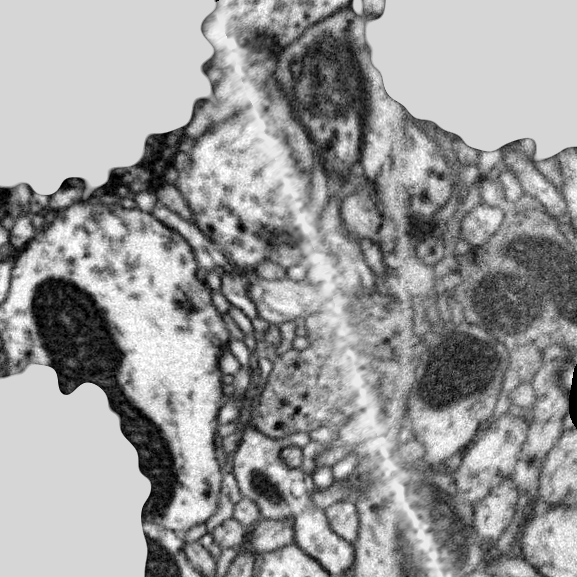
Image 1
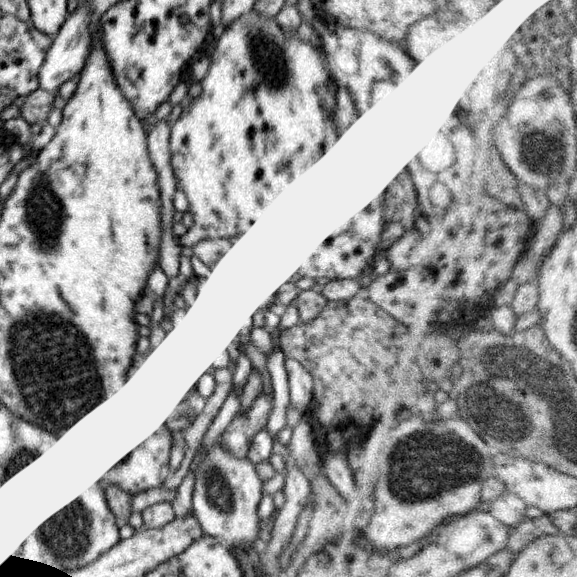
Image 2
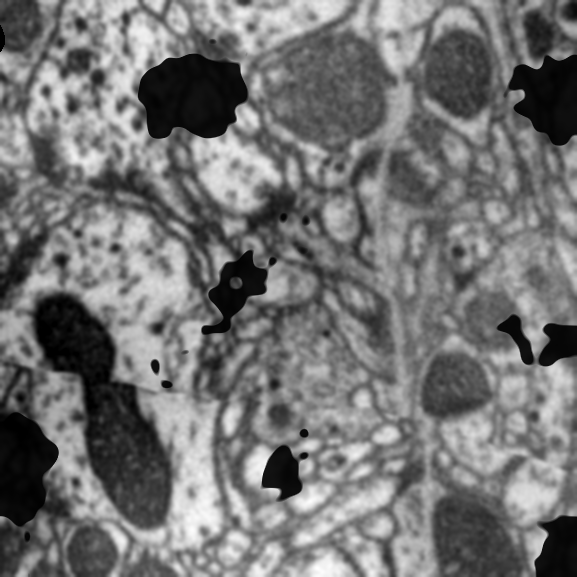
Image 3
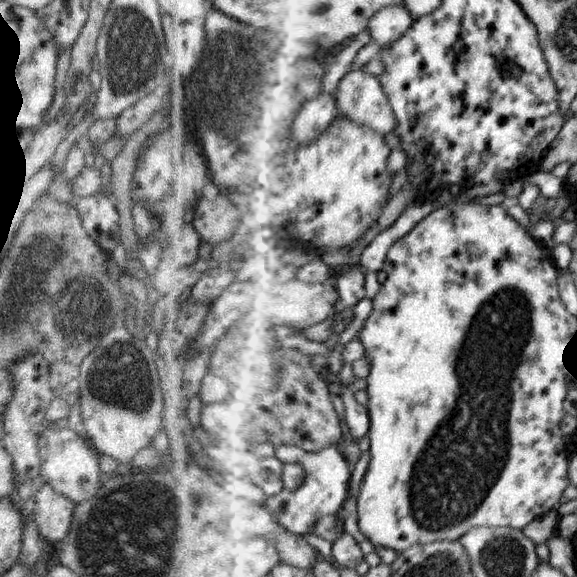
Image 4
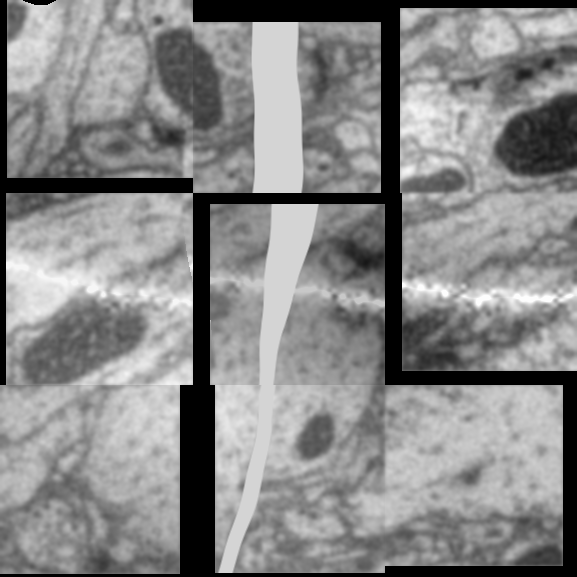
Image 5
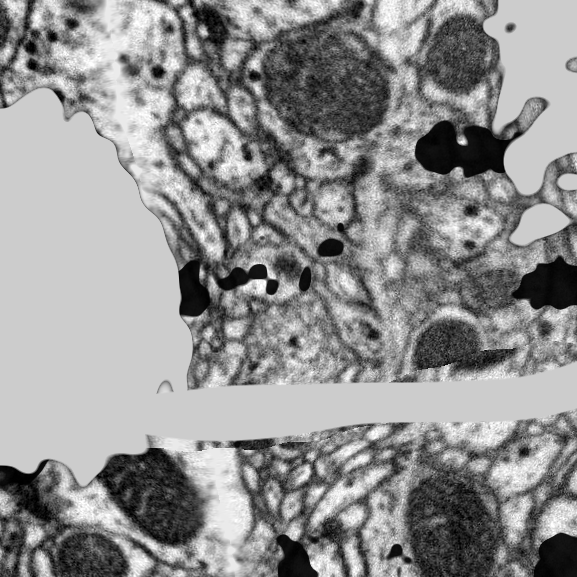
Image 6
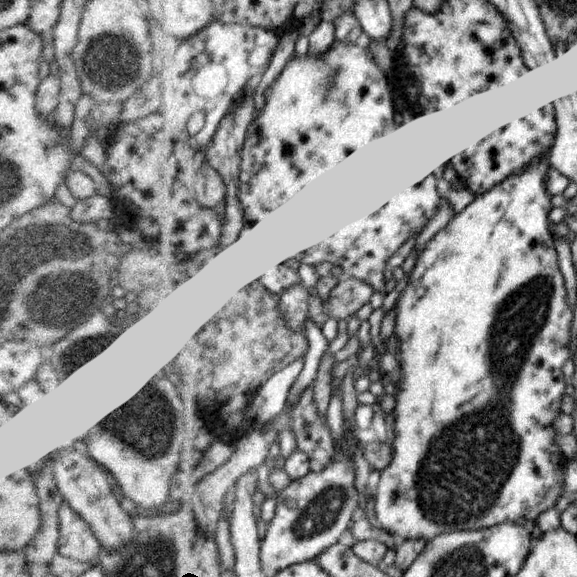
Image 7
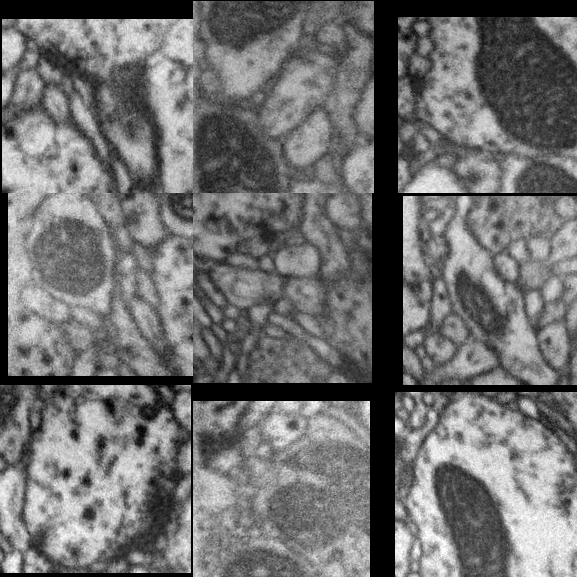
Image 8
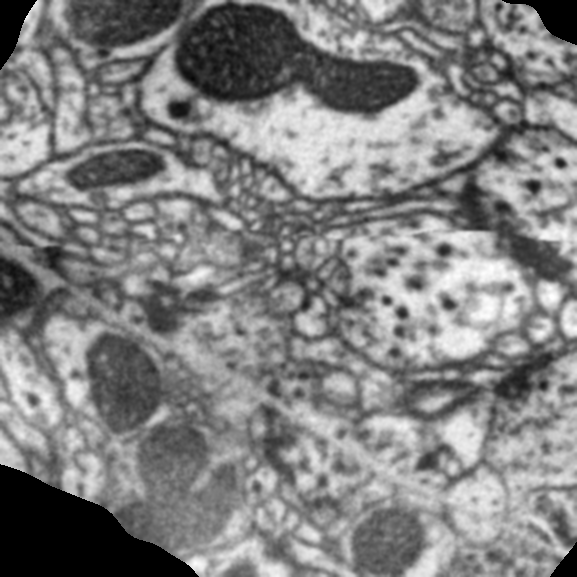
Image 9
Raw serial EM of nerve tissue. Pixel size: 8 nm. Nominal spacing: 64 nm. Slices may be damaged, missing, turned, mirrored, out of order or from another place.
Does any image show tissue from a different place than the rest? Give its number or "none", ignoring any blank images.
5

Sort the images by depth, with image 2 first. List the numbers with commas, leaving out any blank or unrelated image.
2, 7, 9, 8, 1, 4, 3, 6

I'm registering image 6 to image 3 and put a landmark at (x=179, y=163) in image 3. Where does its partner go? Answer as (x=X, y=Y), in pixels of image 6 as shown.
(x=162, y=136)

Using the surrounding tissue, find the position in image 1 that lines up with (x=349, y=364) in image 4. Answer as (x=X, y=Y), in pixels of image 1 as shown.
(x=243, y=362)

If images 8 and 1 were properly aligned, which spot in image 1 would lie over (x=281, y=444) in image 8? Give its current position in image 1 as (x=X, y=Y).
(x=479, y=235)

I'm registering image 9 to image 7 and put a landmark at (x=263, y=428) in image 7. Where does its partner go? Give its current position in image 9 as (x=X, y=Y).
(x=177, y=265)

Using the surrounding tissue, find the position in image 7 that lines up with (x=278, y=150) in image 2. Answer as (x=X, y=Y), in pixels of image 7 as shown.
(x=299, y=141)

